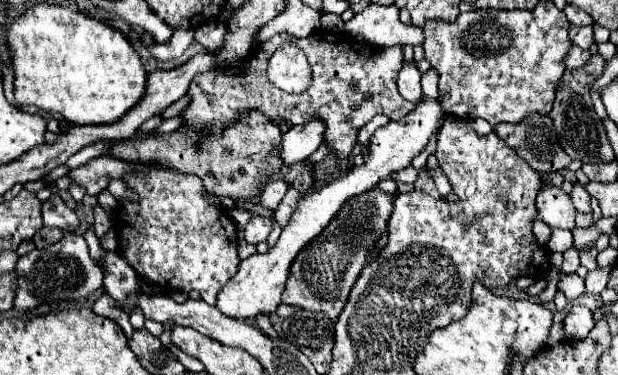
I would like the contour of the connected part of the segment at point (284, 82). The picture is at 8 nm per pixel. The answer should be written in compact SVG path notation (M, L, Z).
M286 42L268 62L268 80L284 92L304 92L310 86L310 64L306 54Z

